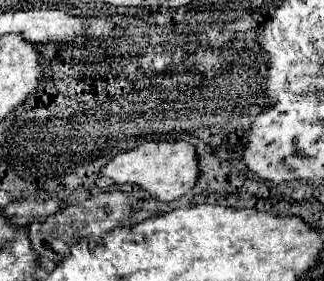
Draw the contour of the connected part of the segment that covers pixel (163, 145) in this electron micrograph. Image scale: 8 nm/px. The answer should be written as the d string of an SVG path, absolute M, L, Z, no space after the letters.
M152 141L132 151L116 155L106 167L102 167L100 175L110 177L118 185L122 183L140 185L160 201L174 201L196 185L200 177L200 163L196 147L192 147L192 143L188 141Z

